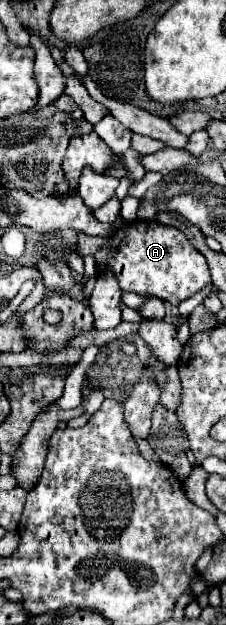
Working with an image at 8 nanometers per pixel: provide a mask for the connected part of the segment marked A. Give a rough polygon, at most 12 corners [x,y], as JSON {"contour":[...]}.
{"contour":[[126,221],[76,253],[172,305],[210,283],[180,229]]}

